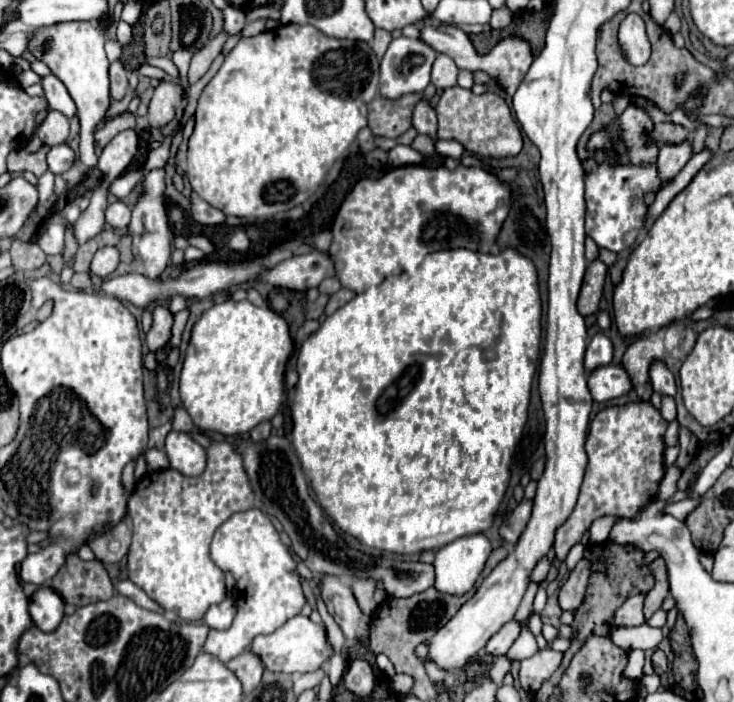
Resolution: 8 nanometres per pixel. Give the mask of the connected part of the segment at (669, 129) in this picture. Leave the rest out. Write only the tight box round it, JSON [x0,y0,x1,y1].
[653,123,689,143]

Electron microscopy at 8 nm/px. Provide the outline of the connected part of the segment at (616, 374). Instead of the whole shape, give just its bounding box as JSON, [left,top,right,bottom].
[587,365,633,403]

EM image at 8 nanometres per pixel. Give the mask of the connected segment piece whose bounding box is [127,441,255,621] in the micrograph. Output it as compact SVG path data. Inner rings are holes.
M211 443L207 449L207 471L197 479L187 479L175 469L165 469L169 475L167 479L167 493L165 497L147 495L147 485L141 481L135 485L135 491L129 501L129 515L133 519L133 541L127 553L127 575L129 579L141 587L149 597L153 597L165 611L175 611L183 621L199 621L209 605L221 603L225 599L225 577L223 571L213 563L209 555L209 545L213 539L215 529L225 523L233 513L253 509L253 489L249 485L249 477L245 473L243 455L237 451L233 443Z

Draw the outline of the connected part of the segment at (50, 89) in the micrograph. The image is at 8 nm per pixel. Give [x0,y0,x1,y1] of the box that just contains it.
[41,75,77,117]

